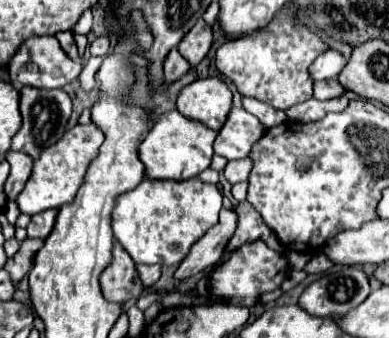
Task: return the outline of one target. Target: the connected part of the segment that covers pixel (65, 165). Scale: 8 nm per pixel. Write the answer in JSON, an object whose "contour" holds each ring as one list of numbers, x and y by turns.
{"contour":[[89,123,89,125,75,125,53,147,45,149,41,153,41,157,33,163,31,177,27,179,25,189,17,197,17,205,19,205,21,213,35,215,45,209,51,209,51,207,59,209,61,205,71,203,77,189,85,181,85,173,87,173,89,163,93,161,93,157,97,157,101,141,103,141,101,129,97,129,97,125]]}

